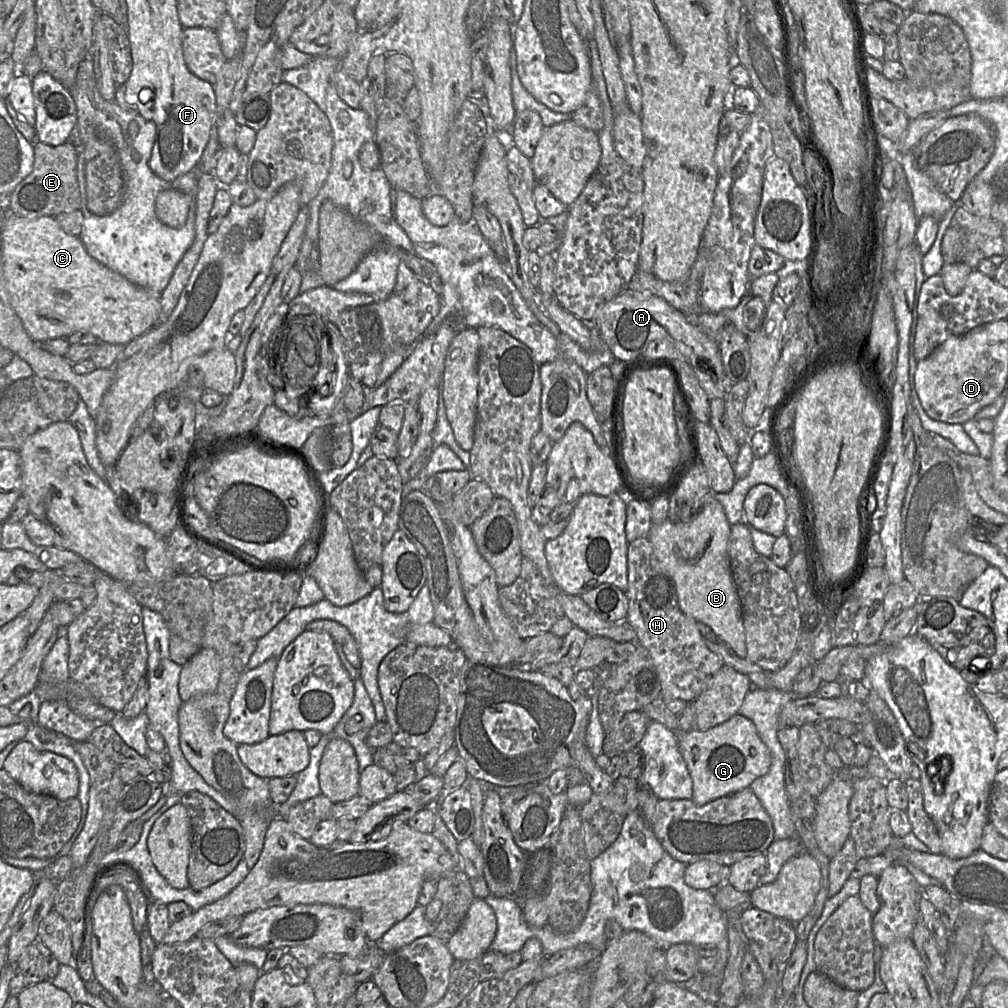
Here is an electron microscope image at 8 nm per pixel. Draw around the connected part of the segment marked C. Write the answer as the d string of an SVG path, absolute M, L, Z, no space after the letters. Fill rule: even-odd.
M8 208L6 218L2 225L1 236L3 274L6 282L6 289L9 293L13 309L21 319L25 331L33 341L45 342L51 339L66 339L76 331L87 331L95 335L99 342L126 345L155 326L161 311L160 293L150 291L130 282L121 274L109 269L92 258L87 253L81 239L65 233L54 217L43 216L39 218L24 218L11 213Z

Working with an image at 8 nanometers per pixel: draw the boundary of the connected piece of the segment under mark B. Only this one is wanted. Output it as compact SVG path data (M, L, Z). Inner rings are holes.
M713 494L704 498L696 517L686 523L666 520L653 524L648 540L654 553L673 578L680 610L696 622L709 626L740 658L746 658L747 648L742 608L733 580L728 556L728 539L731 526L724 508Z

